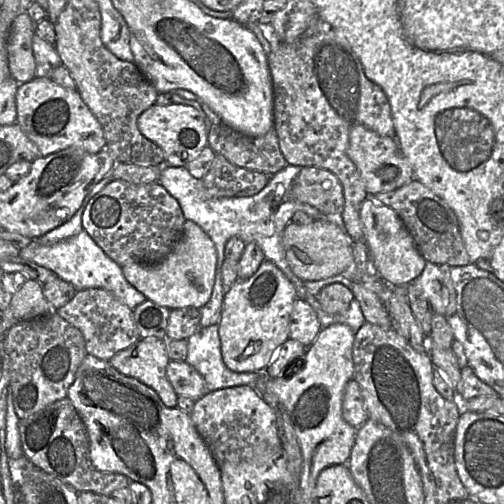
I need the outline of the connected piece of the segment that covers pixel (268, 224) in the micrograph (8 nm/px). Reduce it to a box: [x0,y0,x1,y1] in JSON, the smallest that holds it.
[158,164,306,326]

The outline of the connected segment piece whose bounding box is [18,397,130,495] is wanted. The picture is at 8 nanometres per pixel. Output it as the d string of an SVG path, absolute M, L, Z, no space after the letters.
M68 397L51 403L25 419L20 419L18 429L25 457L78 493L111 495L113 491L127 487L130 482L123 474L103 472L94 467L90 458L90 443L85 424Z

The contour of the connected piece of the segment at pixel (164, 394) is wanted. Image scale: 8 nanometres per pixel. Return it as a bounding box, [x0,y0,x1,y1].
[108,339,178,407]

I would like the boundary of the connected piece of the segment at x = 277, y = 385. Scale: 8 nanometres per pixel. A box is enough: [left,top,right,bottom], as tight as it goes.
[266,324,357,499]

